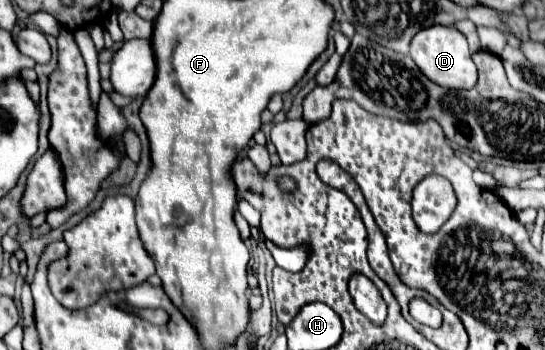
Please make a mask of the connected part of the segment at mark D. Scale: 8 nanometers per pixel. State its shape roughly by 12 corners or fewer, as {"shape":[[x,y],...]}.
{"shape":[[431,25],[411,43],[415,65],[437,85],[477,83],[467,39]]}

